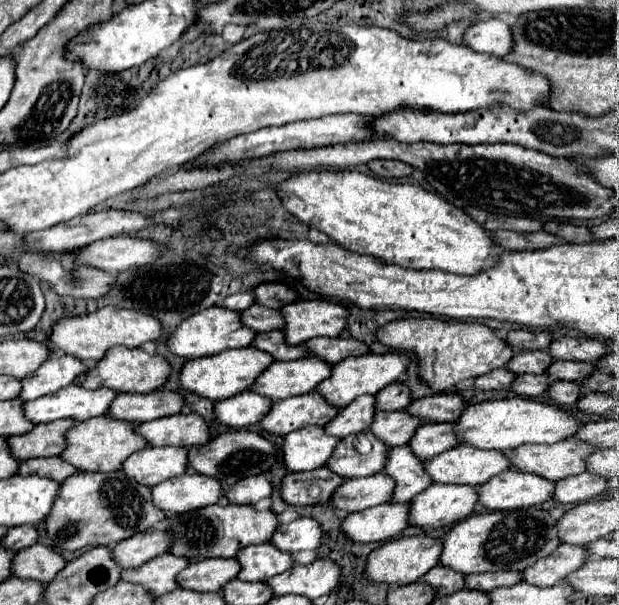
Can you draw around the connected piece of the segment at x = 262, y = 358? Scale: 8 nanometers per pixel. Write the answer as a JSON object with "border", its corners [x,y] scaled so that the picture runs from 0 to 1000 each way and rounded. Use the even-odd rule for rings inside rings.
{"border":[[[409,574],[370,577],[370,580],[360,580],[354,587],[312,593],[312,597],[302,597],[296,603],[296,610],[289,617],[289,640],[296,646],[305,646],[305,650],[321,653],[321,656],[331,656],[331,660],[357,663],[357,660],[367,660],[367,656],[373,656],[380,650],[389,650],[389,646],[402,643],[402,636],[409,636],[412,623],[438,597],[441,597],[441,590],[435,583],[425,583],[425,580],[409,577]]]}

